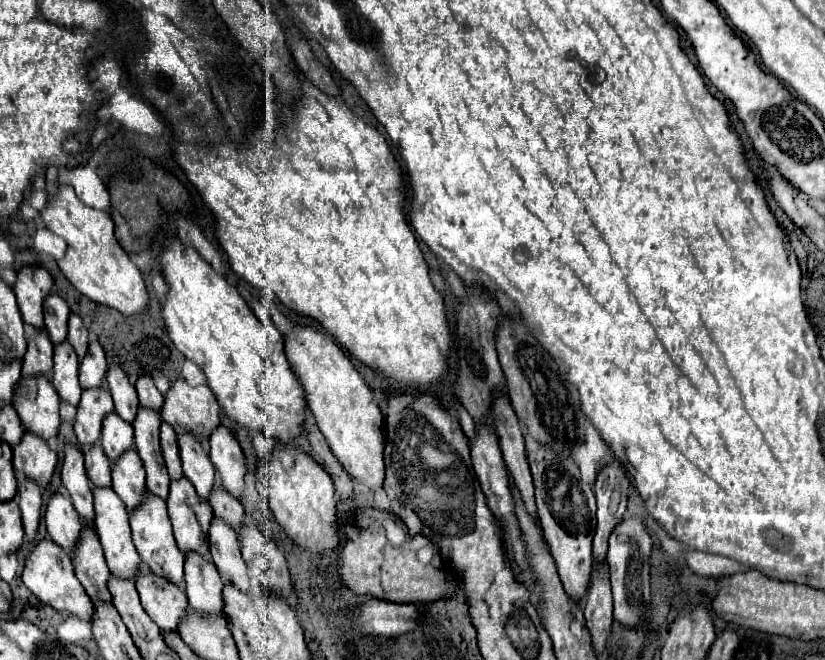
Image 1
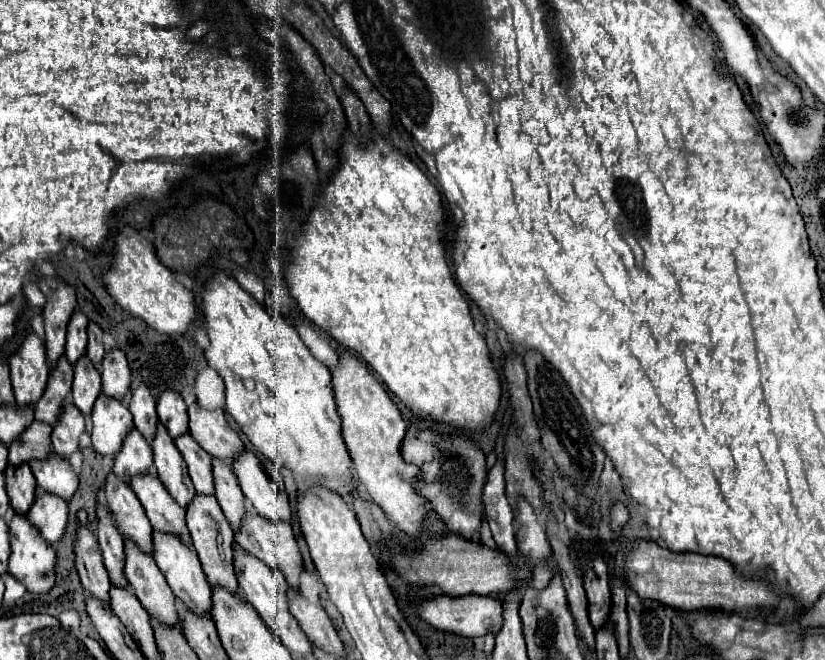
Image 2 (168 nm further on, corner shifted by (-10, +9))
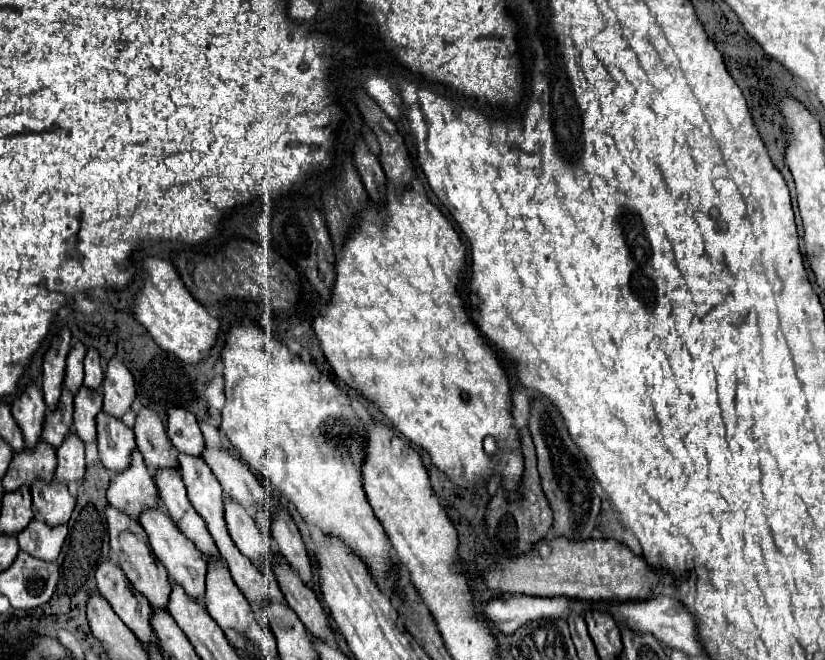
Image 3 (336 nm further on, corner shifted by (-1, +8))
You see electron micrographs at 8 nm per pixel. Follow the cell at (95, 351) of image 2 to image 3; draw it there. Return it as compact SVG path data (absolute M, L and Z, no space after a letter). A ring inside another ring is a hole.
M89 348L85 356L85 386L89 390L97 390L101 382L103 382L103 370L99 366L99 354L95 348Z

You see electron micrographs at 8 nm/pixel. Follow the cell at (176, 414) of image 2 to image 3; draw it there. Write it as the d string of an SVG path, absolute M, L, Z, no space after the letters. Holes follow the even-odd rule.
M169 408L167 416L169 416L167 434L169 434L173 446L181 454L201 458L203 450L205 450L205 440L203 440L197 418L189 410L183 410L183 408Z

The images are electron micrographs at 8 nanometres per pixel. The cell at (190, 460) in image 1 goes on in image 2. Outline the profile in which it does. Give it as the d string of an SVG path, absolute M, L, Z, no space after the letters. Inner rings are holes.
M212 457L212 477L214 477L214 497L220 503L226 519L232 529L238 531L240 517L244 517L244 495L238 487L238 481L230 469L230 465L218 457Z

